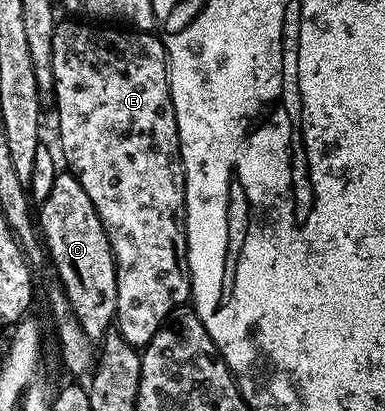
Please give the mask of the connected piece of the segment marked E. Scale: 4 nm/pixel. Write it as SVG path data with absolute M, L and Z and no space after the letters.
M79 20L67 21L71 22L60 21L56 25L53 36L53 76L55 77L53 101L59 109L59 146L63 149L64 160L67 161L66 169L79 181L81 188L85 188L85 196L93 200L93 208L99 213L99 219L111 245L111 254L115 257L117 308L114 325L129 344L142 348L149 344L149 340L153 340L157 328L161 328L161 324L171 315L171 311L176 306L186 303L191 296L191 275L185 269L185 234L181 229L183 163L179 156L179 133L175 109L171 103L171 85L167 82L167 49L163 46L162 37L151 32L136 32L130 28L104 28L99 24L84 24Z

